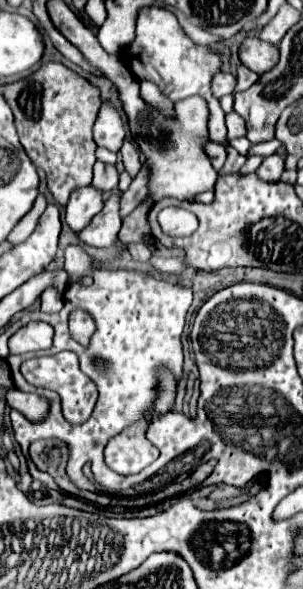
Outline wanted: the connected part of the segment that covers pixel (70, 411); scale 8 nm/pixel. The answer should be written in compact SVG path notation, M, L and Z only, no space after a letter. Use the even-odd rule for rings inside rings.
M63 352L61 356L55 354L55 356L31 358L31 360L21 364L21 374L31 386L47 388L47 390L53 390L53 392L59 394L61 410L63 410L63 416L65 416L67 422L81 424L91 416L91 412L95 408L95 402L97 402L97 388L95 388L93 382L83 384L83 378L87 378L87 376L79 370L79 360L77 360L77 356L73 352ZM75 368L77 368L77 374L75 374ZM79 380L81 380L81 384L79 384Z

